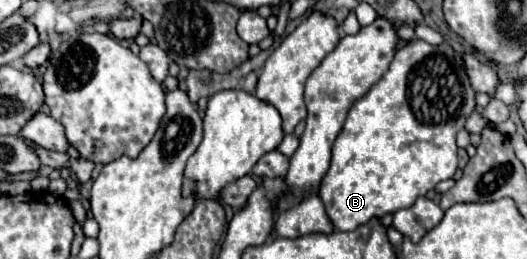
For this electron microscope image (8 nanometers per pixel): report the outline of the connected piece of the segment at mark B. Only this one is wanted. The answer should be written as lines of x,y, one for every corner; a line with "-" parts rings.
412,40
400,48
386,74
350,108
344,128
332,146
330,170
322,178
318,196
334,228
348,232
366,224
370,218
382,218
408,208
438,182
452,178
458,168
456,132
464,128
474,106
474,90
464,72
462,58
450,44
432,46
424,40

